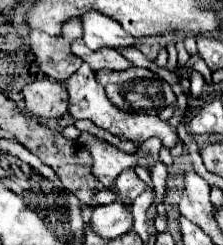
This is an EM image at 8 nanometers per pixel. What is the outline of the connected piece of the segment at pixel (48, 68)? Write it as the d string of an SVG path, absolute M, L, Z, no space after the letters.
M81 19L65 21L59 37L51 37L43 31L31 31L29 43L39 69L55 81L65 81L71 73L75 73L83 61L71 53L69 45L81 35Z

